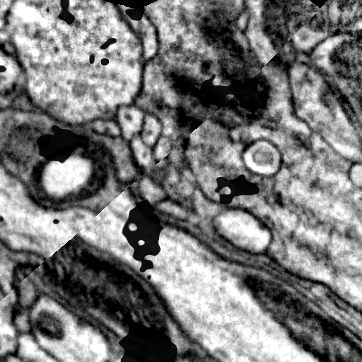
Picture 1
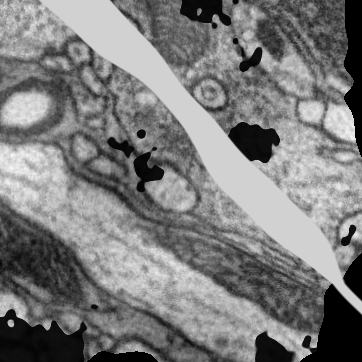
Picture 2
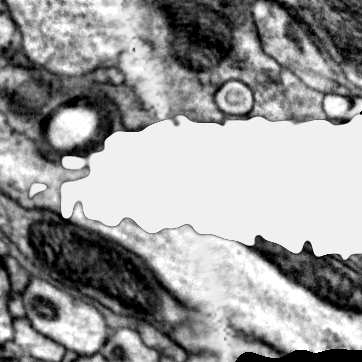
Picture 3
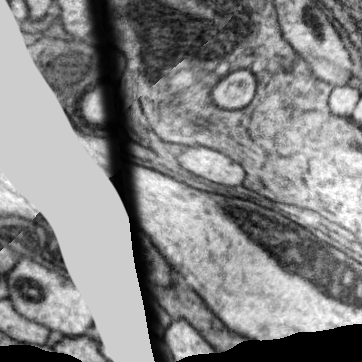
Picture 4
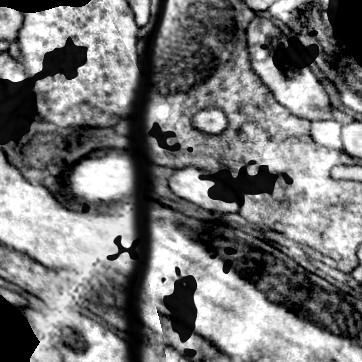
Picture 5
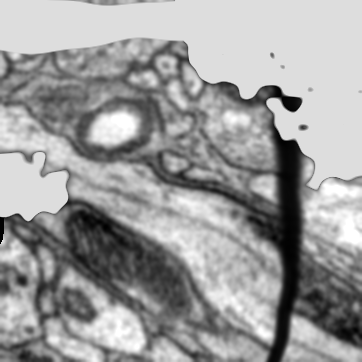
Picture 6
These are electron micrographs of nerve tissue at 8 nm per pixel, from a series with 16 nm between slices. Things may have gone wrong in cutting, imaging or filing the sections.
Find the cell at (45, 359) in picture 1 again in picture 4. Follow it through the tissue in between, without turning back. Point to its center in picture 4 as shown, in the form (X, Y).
(20, 329)

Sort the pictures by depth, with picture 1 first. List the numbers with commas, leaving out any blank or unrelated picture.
1, 3, 4, 2, 6, 5

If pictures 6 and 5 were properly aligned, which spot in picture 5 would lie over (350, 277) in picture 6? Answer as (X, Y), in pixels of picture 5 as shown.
(331, 278)

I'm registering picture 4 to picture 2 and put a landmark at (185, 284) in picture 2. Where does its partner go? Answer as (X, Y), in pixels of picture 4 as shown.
(238, 259)

